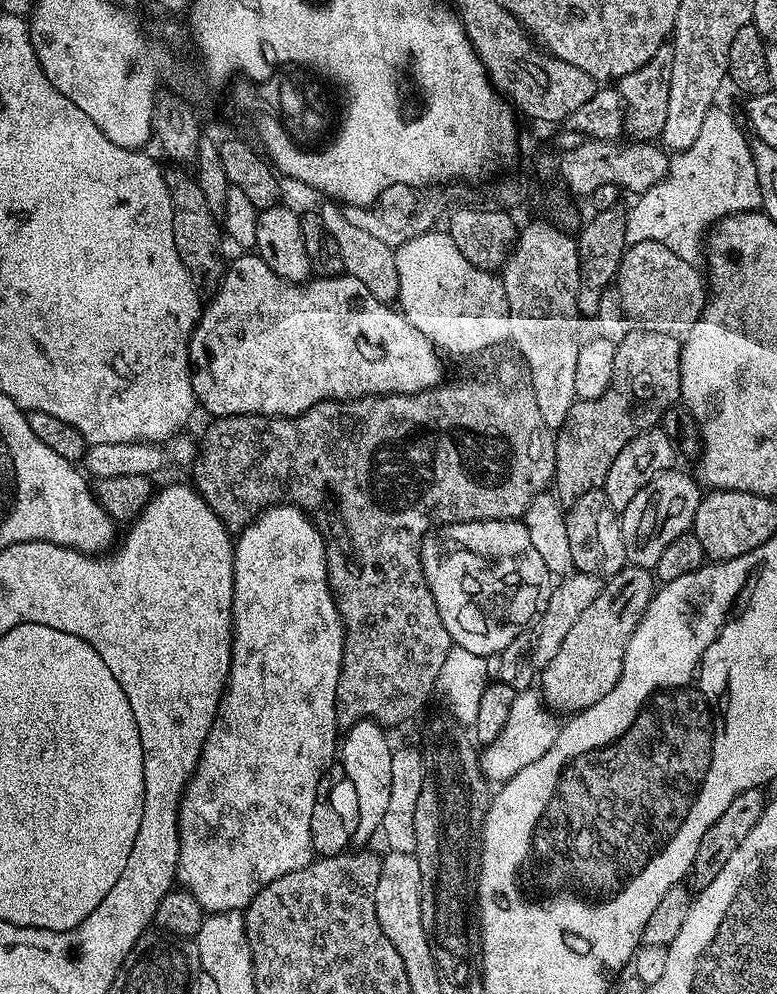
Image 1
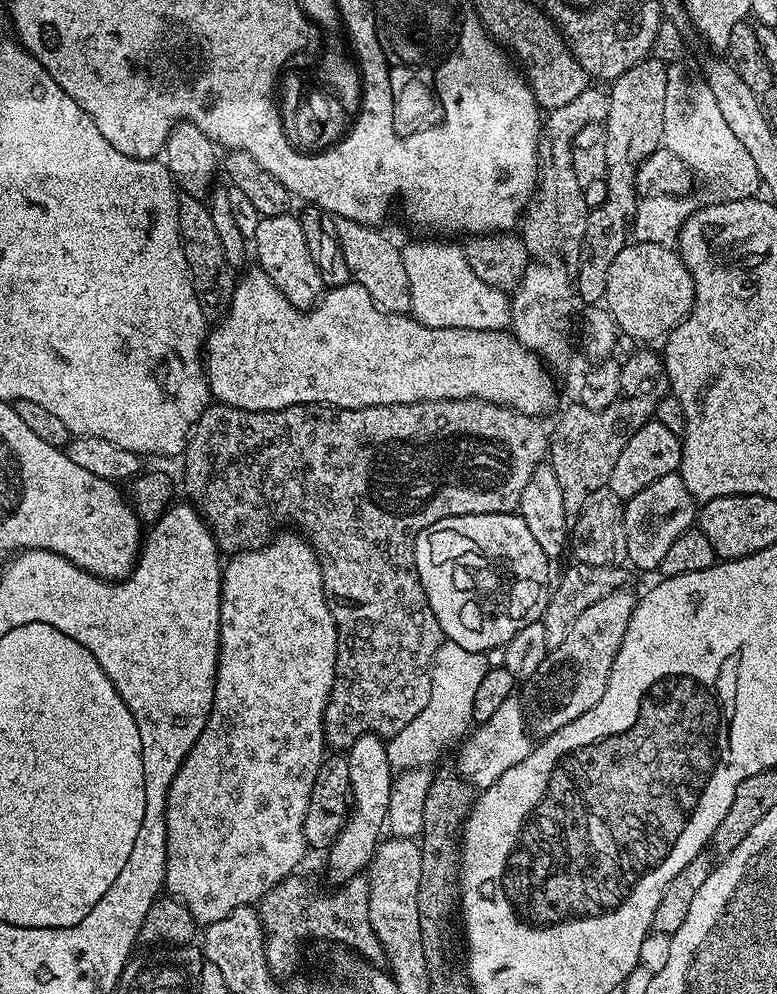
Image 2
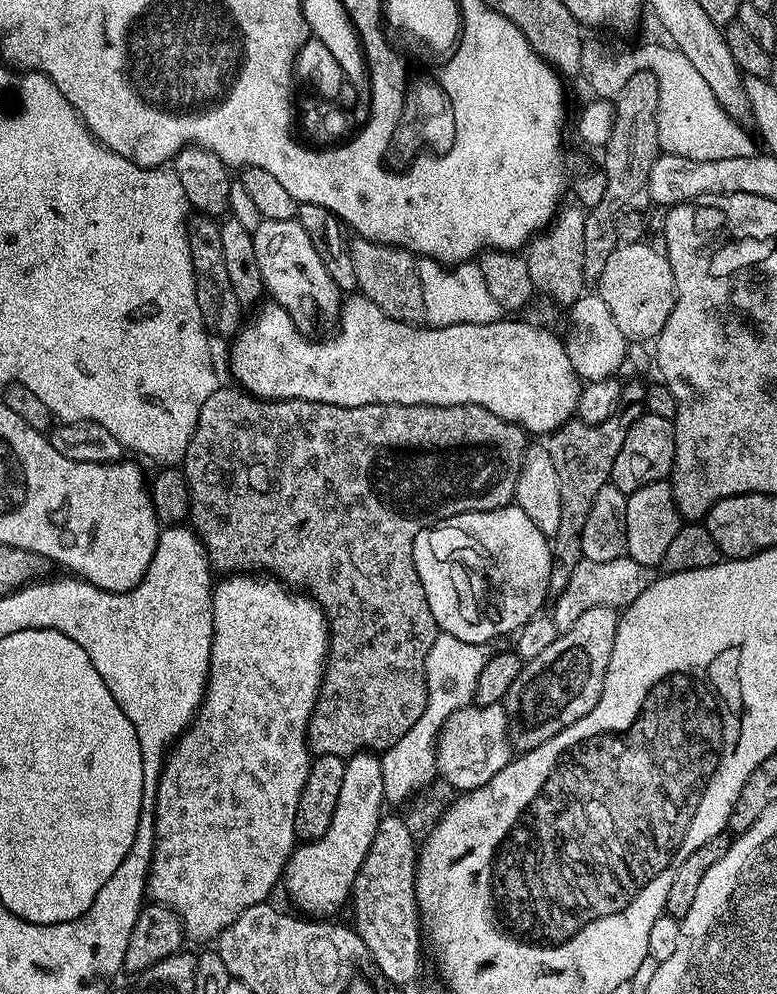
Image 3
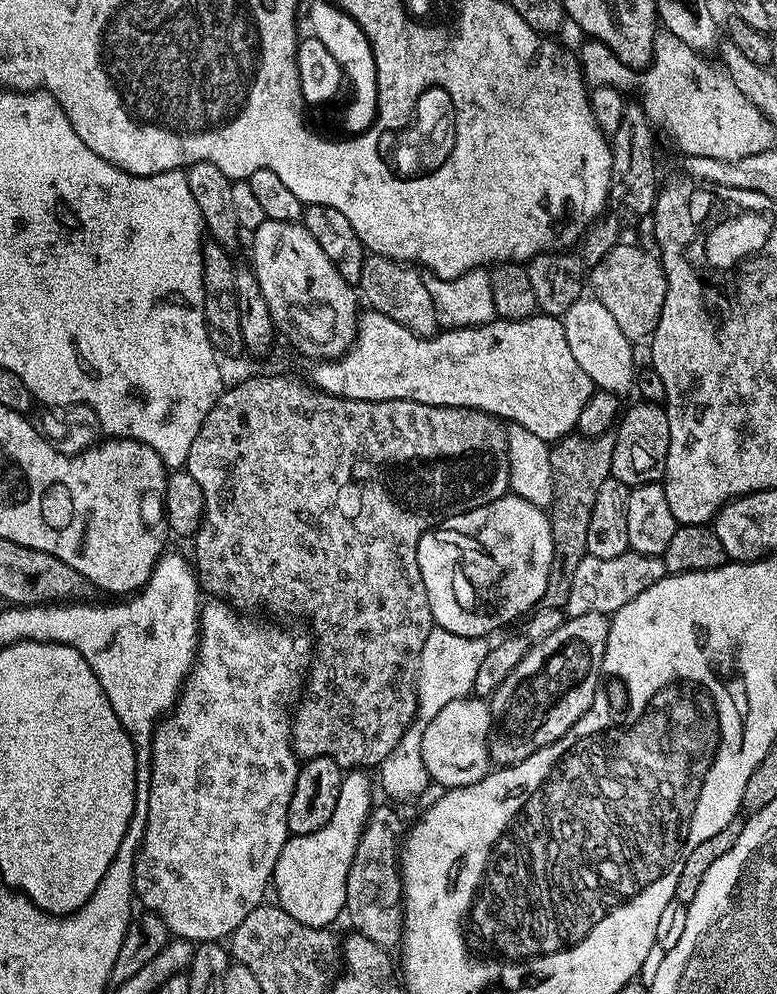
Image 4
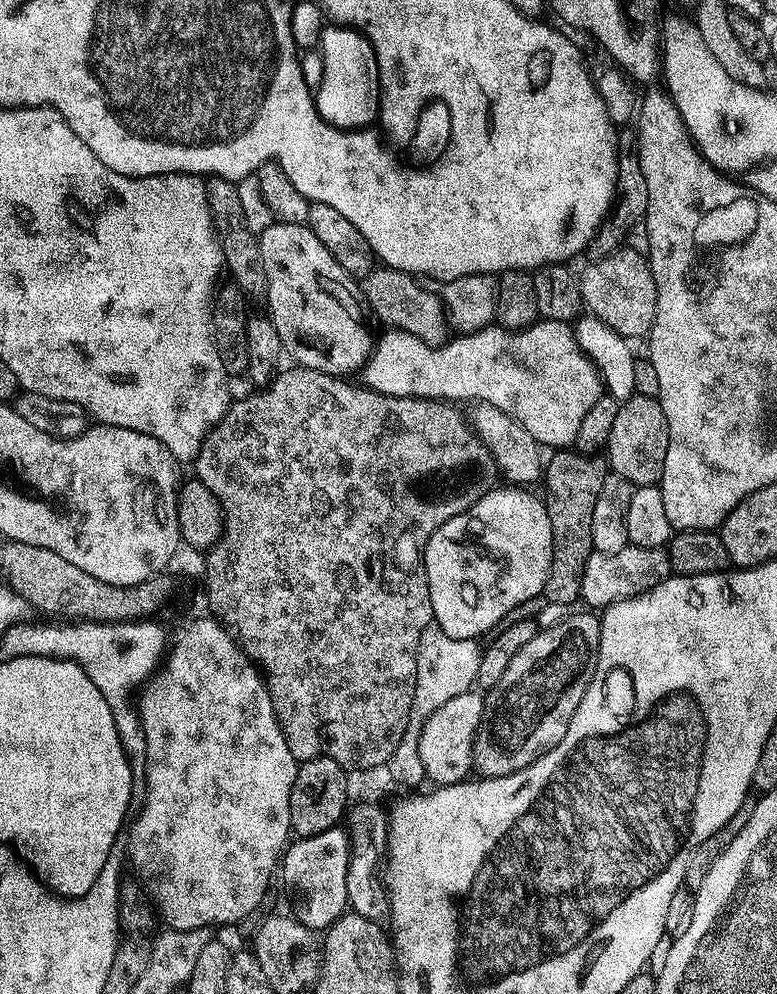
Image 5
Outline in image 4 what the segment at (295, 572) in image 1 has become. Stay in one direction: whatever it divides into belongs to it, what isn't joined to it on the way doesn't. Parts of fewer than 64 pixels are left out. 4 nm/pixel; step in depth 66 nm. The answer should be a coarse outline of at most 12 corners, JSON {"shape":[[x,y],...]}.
{"shape":[[200,610],[152,733],[135,899],[223,941],[265,903],[311,635]]}

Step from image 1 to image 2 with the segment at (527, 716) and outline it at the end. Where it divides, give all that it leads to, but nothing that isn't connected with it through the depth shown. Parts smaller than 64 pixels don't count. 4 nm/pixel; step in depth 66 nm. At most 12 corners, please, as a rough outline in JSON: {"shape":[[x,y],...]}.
{"shape":[[513,695],[459,745],[459,775],[494,786],[531,754],[523,703]]}

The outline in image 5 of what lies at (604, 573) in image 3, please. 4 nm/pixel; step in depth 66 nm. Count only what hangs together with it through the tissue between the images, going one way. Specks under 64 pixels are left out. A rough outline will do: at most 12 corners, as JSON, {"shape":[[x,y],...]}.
{"shape":[[664,548],[592,552],[580,600],[603,610],[673,575]]}

